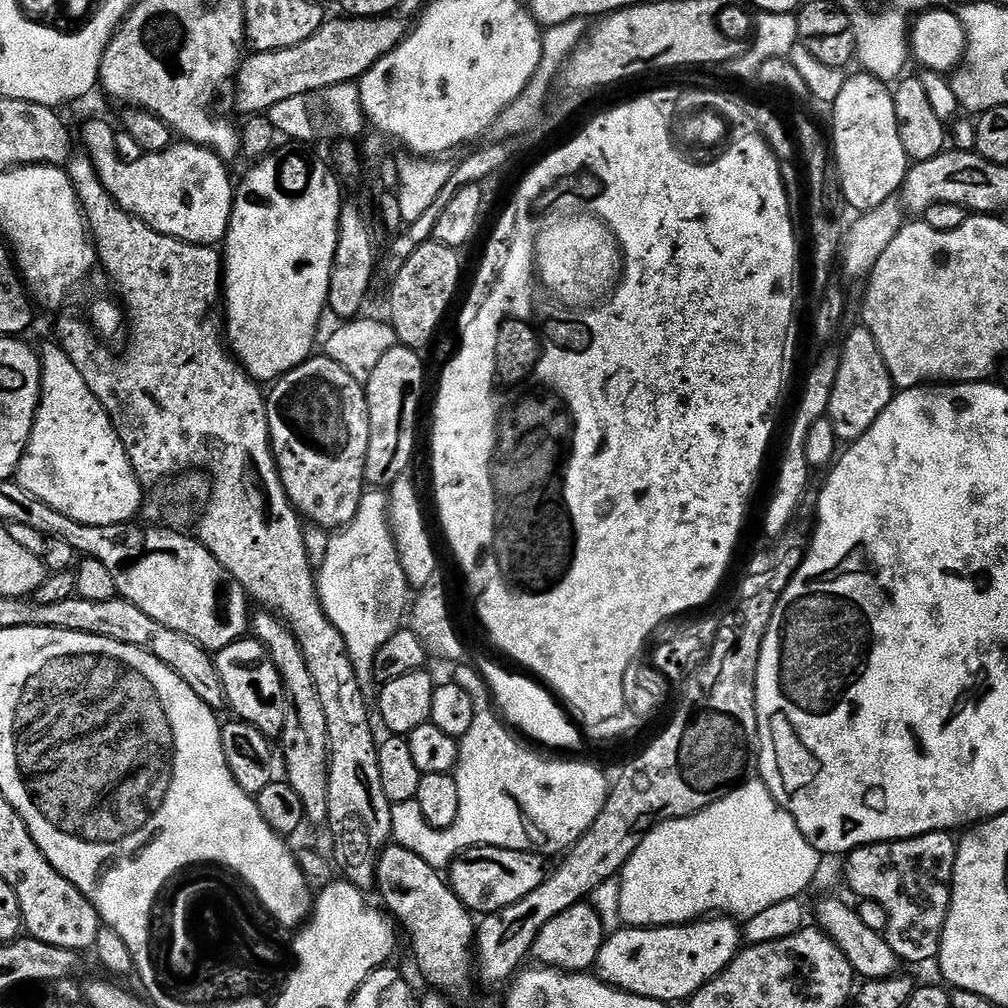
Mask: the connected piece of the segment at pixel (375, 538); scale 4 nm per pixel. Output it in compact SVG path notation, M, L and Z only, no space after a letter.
M370 490L361 495L358 510L348 525L345 525L326 544L324 556L315 577L316 592L324 612L329 621L340 629L346 639L346 651L349 661L353 664L371 665L382 645L398 631L398 614L390 608L389 604L381 598L382 593L390 584L392 578L391 566L399 563L399 556L396 552L395 537L390 529L388 509L390 506L387 495L380 490Z

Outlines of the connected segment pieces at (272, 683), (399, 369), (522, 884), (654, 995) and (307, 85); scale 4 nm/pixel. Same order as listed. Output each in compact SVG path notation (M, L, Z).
M241 638L225 646L213 657L213 672L219 687L224 687L222 694L227 706L241 719L238 719L241 723L254 726L272 740L281 735L286 708L283 702L282 675L260 640Z
M397 346L386 350L363 387L362 402L369 436L362 469L367 485L386 486L393 483L396 476L407 473L404 471L416 448L416 414L424 386L424 364L420 356L421 353L415 348Z
M470 848L452 860L446 880L469 912L485 916L509 908L536 890L547 876L548 866L545 864L543 857L533 853L510 851L507 848Z
M701 918L690 924L677 924L674 928L629 928L619 929L612 937L600 945L594 965L599 979L603 983L632 996L639 996L641 1001L657 1000L660 1004L676 1004L692 999L694 993L702 990L715 976L722 974L732 959L728 956L728 918Z
M389 14L371 20L339 18L331 24L325 22L306 42L298 46L280 48L276 52L256 52L239 65L240 108L244 112L267 113L276 103L304 95L323 92L340 83L358 81L361 76L387 52L399 44L406 35L406 25Z

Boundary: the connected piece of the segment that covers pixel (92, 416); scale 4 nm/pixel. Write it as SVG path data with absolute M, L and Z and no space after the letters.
M59 346L48 348L44 353L38 356L39 361L39 404L36 407L36 417L32 423L32 432L28 435L28 444L24 447L24 457L20 460L20 464L16 468L14 477L15 483L20 483L20 488L35 503L43 504L48 508L52 508L60 515L64 515L68 519L72 519L74 523L84 524L86 527L114 527L116 525L127 525L127 520L137 519L138 513L141 511L142 501L142 485L137 480L134 470L130 466L130 458L126 454L124 444L120 440L116 428L112 424L112 417L105 412L100 401L96 399L96 395L88 389L88 384L82 378L82 374L74 366L74 362L64 353L64 349Z

